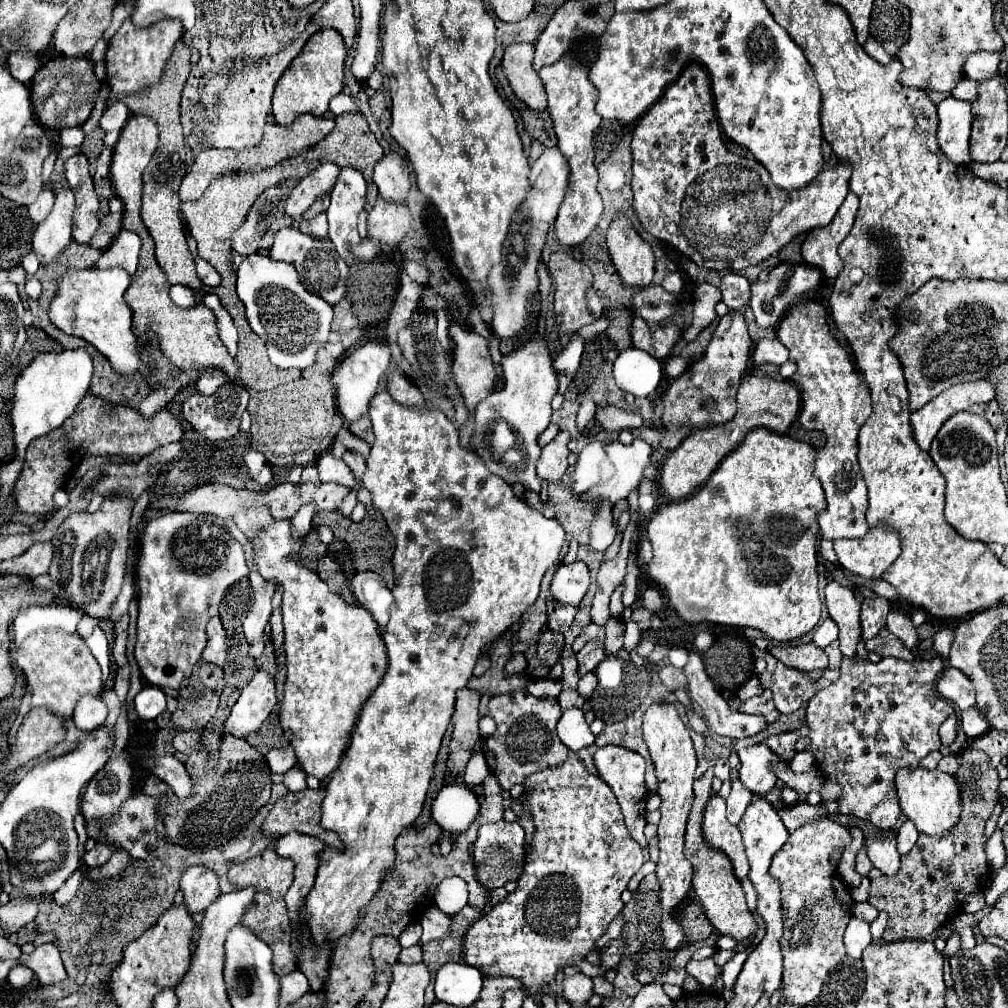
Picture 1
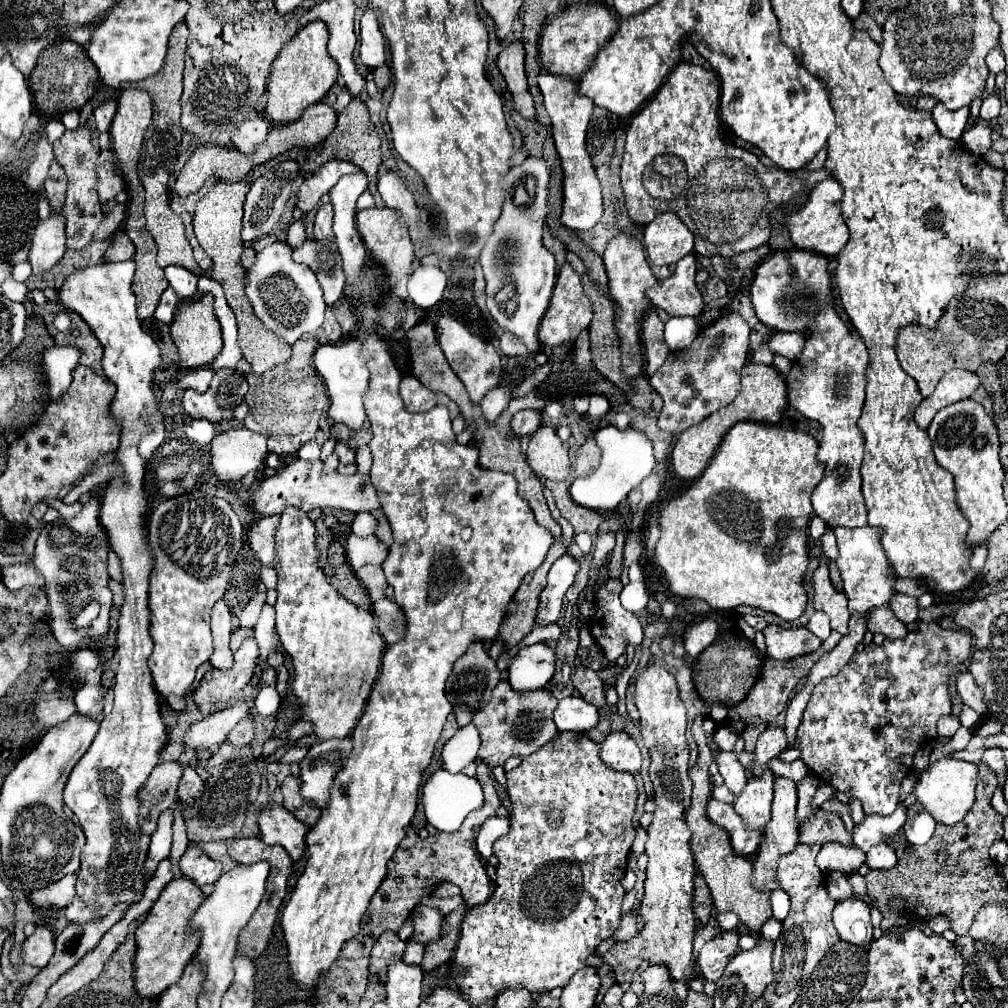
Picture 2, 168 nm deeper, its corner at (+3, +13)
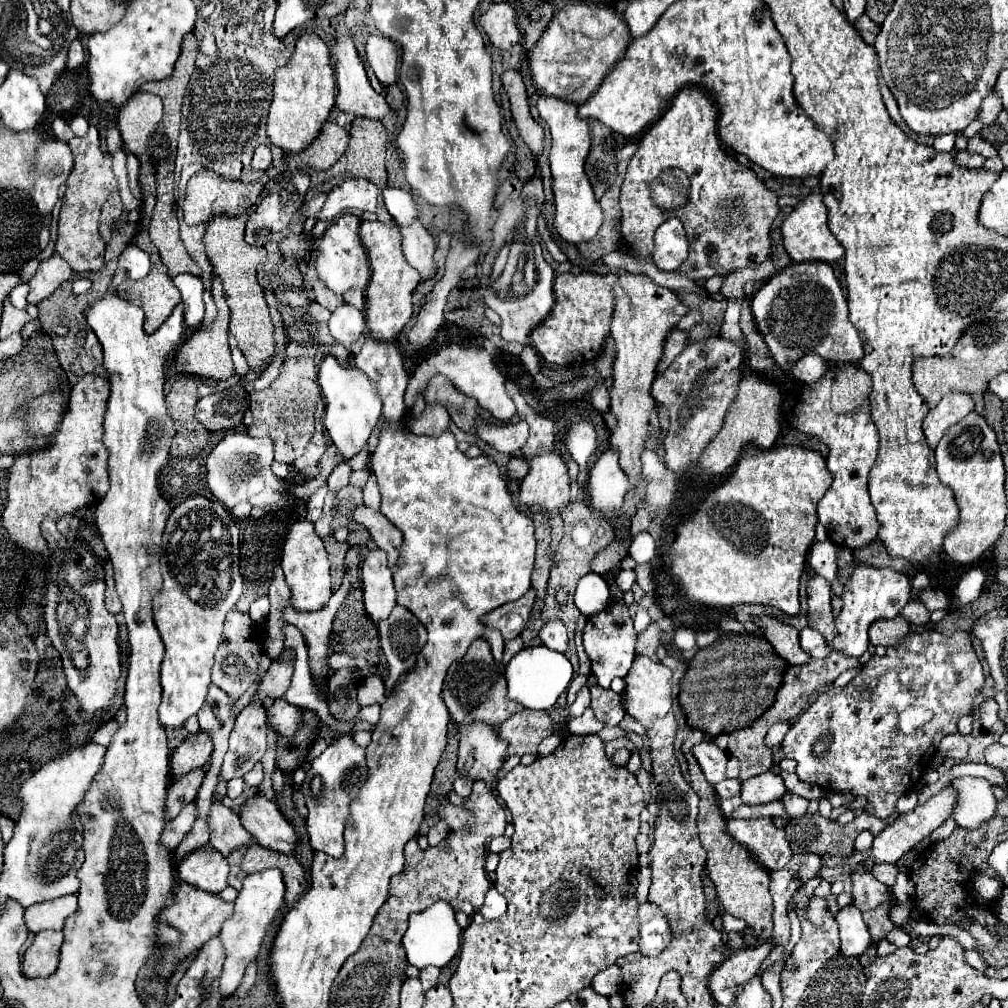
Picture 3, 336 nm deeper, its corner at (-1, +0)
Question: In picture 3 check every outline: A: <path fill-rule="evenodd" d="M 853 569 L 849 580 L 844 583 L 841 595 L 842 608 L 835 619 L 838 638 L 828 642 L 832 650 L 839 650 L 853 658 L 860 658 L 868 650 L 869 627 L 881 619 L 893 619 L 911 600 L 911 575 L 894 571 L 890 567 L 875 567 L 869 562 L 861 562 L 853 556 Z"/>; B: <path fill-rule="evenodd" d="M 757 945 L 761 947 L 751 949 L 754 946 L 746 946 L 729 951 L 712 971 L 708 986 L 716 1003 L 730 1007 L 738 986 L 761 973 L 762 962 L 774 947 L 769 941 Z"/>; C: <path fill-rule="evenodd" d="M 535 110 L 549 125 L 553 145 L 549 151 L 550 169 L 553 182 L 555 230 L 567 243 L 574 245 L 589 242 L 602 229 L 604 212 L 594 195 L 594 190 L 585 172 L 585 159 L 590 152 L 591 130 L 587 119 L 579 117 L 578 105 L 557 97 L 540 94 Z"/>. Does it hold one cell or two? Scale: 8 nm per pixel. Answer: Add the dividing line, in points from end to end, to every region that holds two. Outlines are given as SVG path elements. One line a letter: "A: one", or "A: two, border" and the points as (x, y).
A: one
B: one
C: one

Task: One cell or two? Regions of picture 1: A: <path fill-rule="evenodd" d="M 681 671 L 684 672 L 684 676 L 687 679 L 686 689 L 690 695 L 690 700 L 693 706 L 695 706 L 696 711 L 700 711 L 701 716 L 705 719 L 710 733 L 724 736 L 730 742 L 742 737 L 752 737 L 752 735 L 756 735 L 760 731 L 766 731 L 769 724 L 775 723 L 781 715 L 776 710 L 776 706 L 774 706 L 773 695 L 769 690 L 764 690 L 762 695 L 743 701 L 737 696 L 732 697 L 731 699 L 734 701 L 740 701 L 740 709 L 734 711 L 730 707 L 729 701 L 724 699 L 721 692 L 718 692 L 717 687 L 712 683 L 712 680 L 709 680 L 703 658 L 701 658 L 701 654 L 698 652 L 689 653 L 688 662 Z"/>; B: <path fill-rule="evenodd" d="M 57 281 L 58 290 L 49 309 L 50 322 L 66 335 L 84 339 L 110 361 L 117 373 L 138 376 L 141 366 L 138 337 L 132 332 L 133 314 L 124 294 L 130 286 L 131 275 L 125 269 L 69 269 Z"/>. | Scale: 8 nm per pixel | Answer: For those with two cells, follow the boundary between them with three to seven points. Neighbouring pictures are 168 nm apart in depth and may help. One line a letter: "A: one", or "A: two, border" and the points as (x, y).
A: two, border (738, 710), (760, 715), (769, 723)
B: one

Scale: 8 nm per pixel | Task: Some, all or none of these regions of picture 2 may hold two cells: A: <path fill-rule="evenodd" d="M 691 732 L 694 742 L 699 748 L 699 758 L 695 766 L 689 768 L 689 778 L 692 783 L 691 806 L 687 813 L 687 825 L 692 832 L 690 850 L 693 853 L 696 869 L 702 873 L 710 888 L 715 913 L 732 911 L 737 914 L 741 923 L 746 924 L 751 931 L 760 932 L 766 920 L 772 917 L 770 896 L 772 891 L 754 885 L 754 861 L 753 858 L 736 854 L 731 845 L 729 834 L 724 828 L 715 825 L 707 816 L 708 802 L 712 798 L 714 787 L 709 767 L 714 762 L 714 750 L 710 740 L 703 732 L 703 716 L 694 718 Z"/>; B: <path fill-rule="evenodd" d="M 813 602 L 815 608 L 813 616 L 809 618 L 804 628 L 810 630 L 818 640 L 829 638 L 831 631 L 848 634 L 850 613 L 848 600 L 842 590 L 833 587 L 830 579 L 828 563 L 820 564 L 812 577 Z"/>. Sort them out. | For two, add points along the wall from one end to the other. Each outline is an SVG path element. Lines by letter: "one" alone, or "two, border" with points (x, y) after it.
A: one
B: two, border (816, 611), (821, 610), (828, 617), (829, 627), (832, 630)

